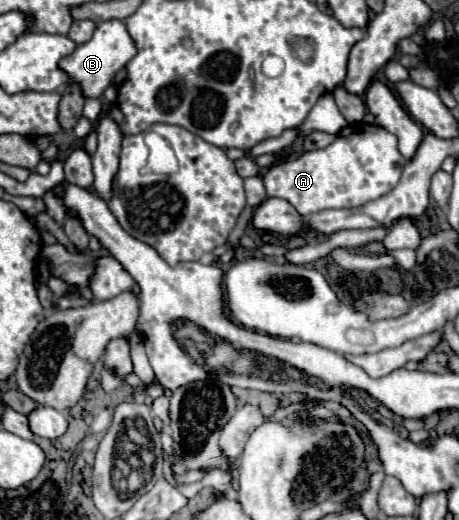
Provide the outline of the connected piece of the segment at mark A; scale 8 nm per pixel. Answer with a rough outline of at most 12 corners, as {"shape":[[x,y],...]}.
{"shape":[[352,123],[328,147],[272,165],[268,197],[300,215],[390,193],[396,137]]}

